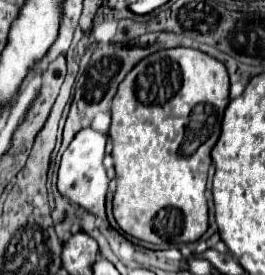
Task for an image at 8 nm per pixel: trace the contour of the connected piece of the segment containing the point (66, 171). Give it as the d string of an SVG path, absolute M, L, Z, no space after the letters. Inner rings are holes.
M85 128L85 130L77 132L73 142L69 144L69 148L63 152L61 166L59 166L59 180L57 180L57 188L63 196L67 196L73 204L93 212L101 220L107 220L105 196L107 196L107 188L109 188L109 176L103 166L105 142L107 142L107 136L93 128Z

